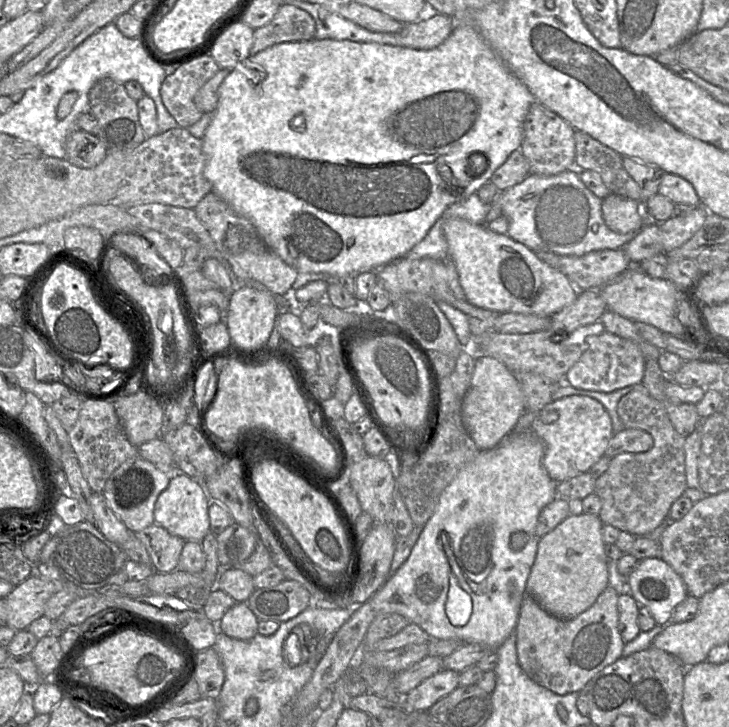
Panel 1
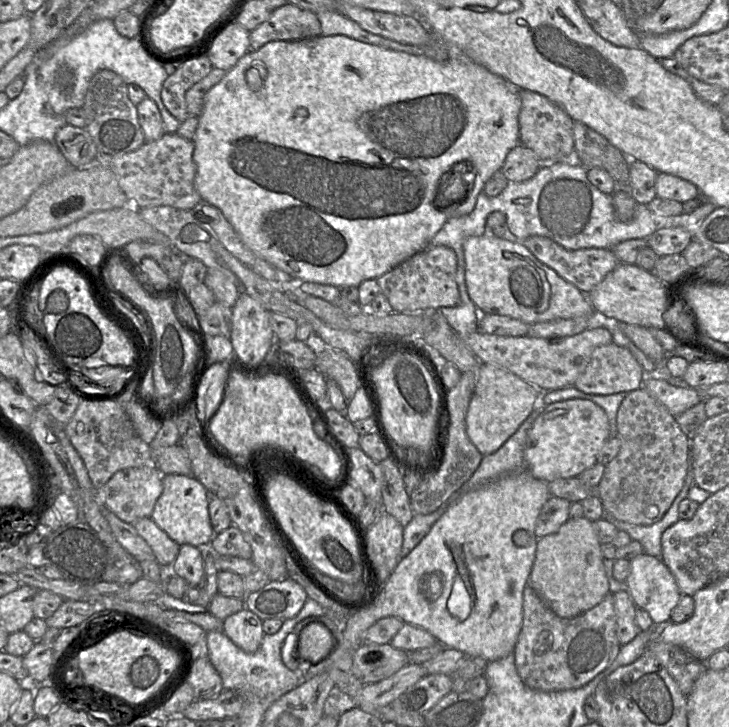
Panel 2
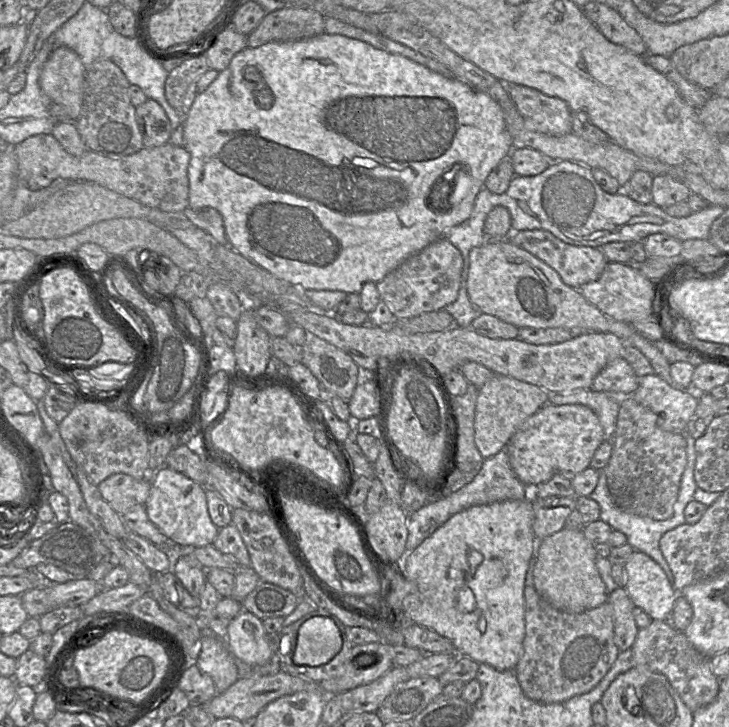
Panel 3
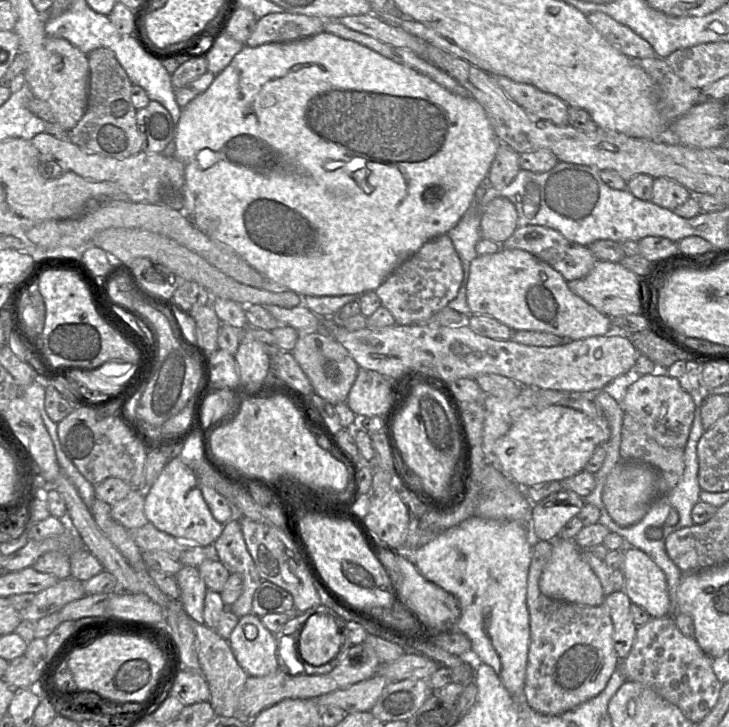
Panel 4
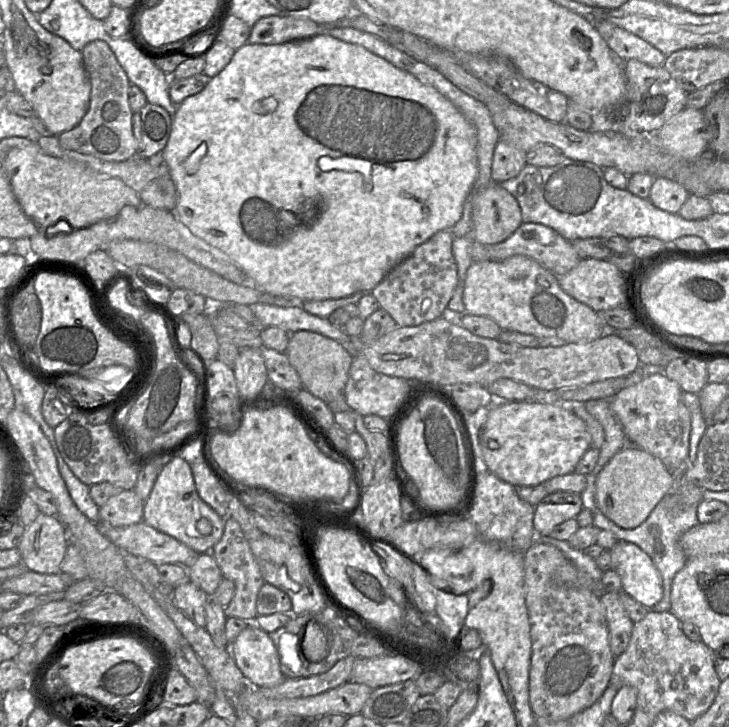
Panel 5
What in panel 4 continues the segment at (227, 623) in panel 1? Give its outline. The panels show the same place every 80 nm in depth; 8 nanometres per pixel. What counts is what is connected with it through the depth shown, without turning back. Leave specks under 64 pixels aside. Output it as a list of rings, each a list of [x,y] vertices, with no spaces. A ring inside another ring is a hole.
[[[253,612],[239,617],[239,621],[227,641],[236,661],[248,676],[262,677],[279,670],[275,656],[274,634],[264,627],[260,617]]]

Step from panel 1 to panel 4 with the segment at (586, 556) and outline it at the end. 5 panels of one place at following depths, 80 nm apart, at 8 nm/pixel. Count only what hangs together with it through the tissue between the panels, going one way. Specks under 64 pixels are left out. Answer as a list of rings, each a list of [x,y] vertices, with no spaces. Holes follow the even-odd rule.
[[[553,540],[551,558],[539,578],[539,589],[548,598],[574,604],[600,606],[605,594],[601,582],[590,565],[581,557],[581,549],[574,540]]]

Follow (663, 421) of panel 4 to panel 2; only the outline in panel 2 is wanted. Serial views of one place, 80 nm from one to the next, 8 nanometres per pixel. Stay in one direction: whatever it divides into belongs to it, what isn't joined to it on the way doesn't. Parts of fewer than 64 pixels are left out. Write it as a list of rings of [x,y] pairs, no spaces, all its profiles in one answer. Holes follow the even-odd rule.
[[[658,376],[645,377],[642,387],[663,404],[673,416],[683,413],[701,401],[705,401],[702,400],[696,389],[674,386]]]

